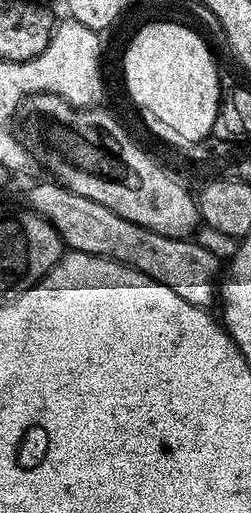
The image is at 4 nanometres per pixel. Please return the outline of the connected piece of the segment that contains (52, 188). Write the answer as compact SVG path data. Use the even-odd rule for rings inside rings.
M54 180L46 181L37 183L28 192L26 205L59 233L64 247L80 254L92 254L98 258L107 258L110 262L131 266L137 272L157 280L157 284L173 288L181 300L189 300L189 304L194 306L207 308L211 301L216 301L221 260L196 240L161 236L149 228L141 228L125 220L125 216L117 216L117 212L105 208L105 204L89 200L89 196L77 196L77 192Z

